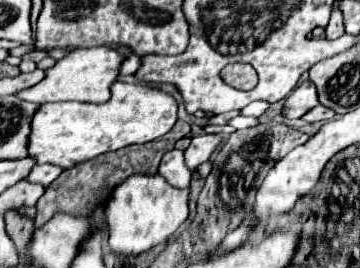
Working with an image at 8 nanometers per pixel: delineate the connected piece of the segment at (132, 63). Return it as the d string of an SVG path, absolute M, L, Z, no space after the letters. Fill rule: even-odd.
M130 55L130 57L122 63L122 71L120 71L120 75L134 75L134 73L140 69L140 65L142 65L140 57Z

